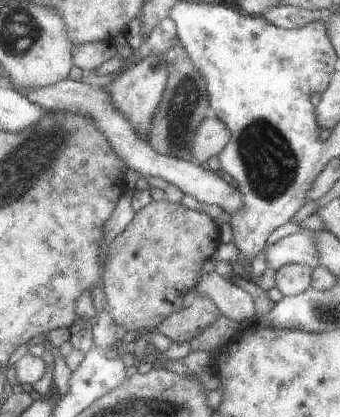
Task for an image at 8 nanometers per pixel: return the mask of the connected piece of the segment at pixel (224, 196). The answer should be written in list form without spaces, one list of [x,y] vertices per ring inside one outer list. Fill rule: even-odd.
[[[65,78],[54,84],[49,84],[49,86],[19,90],[19,94],[25,100],[41,106],[45,110],[55,110],[55,108],[57,110],[69,110],[69,112],[75,112],[75,114],[89,118],[93,122],[93,126],[105,136],[111,150],[121,158],[125,168],[135,170],[141,177],[161,178],[177,187],[184,196],[199,203],[218,206],[228,215],[240,208],[240,197],[236,188],[230,187],[222,178],[213,174],[213,171],[209,171],[204,165],[197,165],[185,159],[170,158],[168,155],[161,155],[151,150],[144,138],[135,132],[133,126],[109,104],[109,96],[107,96],[107,91],[104,88]]]

